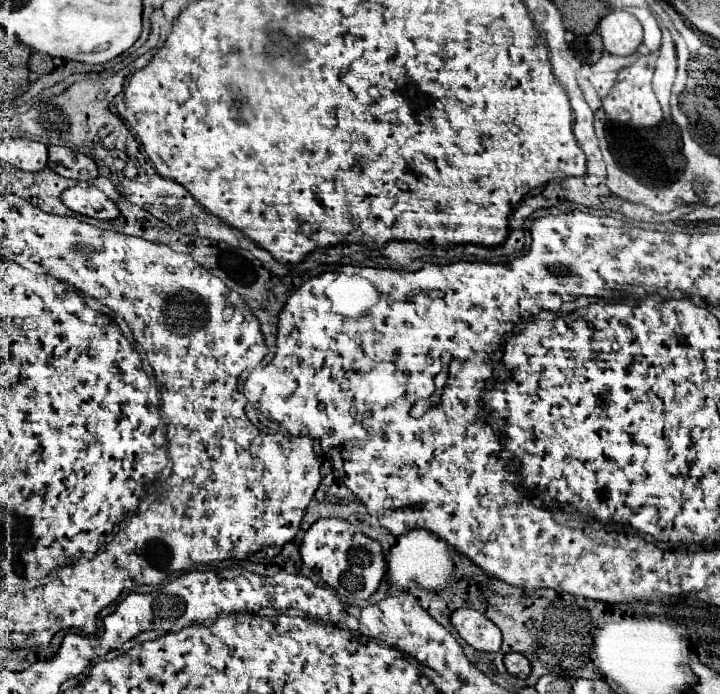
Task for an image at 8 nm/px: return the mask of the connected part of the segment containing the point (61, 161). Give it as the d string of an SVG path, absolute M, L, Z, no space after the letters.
M49 146L49 168L63 178L75 180L97 178L97 164L89 156L65 146Z

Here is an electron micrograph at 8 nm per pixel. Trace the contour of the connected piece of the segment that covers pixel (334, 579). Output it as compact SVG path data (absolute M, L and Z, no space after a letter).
M339 518L317 520L305 532L299 552L307 568L317 572L339 596L349 600L367 600L379 588L379 582L387 570L381 544L367 538L357 526Z

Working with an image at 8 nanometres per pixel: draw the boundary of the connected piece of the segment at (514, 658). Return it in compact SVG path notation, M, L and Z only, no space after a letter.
M507 654L505 668L511 676L517 676L517 678L527 678L531 674L531 664L527 662L527 658L523 658L523 654Z

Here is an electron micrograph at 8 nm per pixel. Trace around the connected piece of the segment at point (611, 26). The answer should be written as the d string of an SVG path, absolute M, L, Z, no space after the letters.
M613 10L611 14L607 14L599 22L597 32L603 38L605 50L617 56L629 56L637 52L639 44L643 42L641 22L625 10Z

